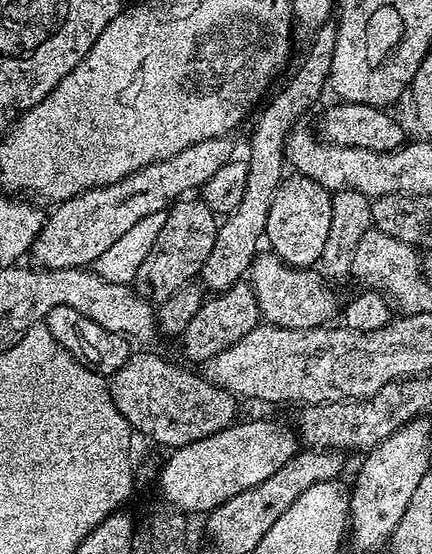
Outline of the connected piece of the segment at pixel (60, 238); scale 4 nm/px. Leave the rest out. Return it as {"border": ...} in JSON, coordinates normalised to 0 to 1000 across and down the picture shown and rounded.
{"border":[[[512,247],[458,255],[449,262],[421,269],[421,276],[412,276],[403,283],[350,294],[347,300],[301,312],[255,334],[190,345],[183,352],[132,365],[123,372],[130,375],[123,377],[120,388],[116,381],[116,386],[104,394],[102,412],[93,415],[93,426],[74,437],[69,460],[72,466],[83,466],[79,469],[81,480],[104,489],[123,489],[125,486],[162,486],[164,482],[201,484],[206,478],[220,477],[319,399],[345,390],[347,384],[361,384],[394,374],[410,359],[433,354],[442,347],[435,345],[442,338],[470,339],[472,330],[486,327],[486,319],[495,319],[495,312],[505,312],[505,305],[514,305],[514,298],[523,298],[530,287],[539,285],[542,273],[537,273],[532,253],[535,249]]]}

